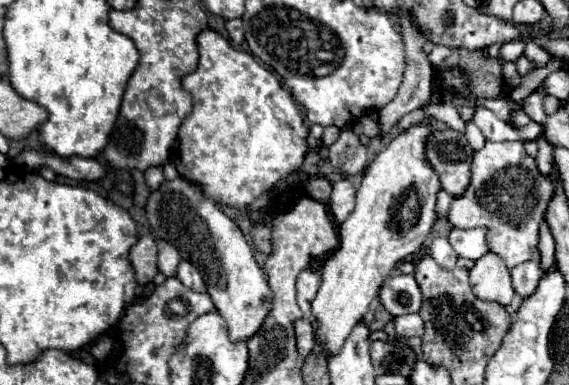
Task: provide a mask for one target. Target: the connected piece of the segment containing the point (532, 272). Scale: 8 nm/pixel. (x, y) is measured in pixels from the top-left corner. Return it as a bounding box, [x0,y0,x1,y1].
[510,260,544,298]

